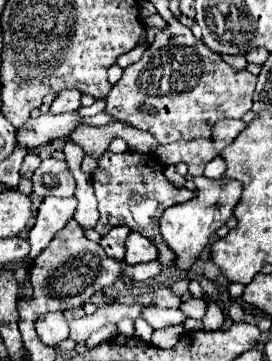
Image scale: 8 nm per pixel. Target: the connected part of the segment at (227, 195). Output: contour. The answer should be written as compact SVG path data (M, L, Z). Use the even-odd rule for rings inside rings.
M202 175L194 179L194 185L194 199L168 207L160 219L160 233L168 247L176 253L176 267L180 269L190 269L190 265L208 245L210 235L224 227L226 221L234 215L234 207L242 195L242 183L236 183L236 179L210 179Z

